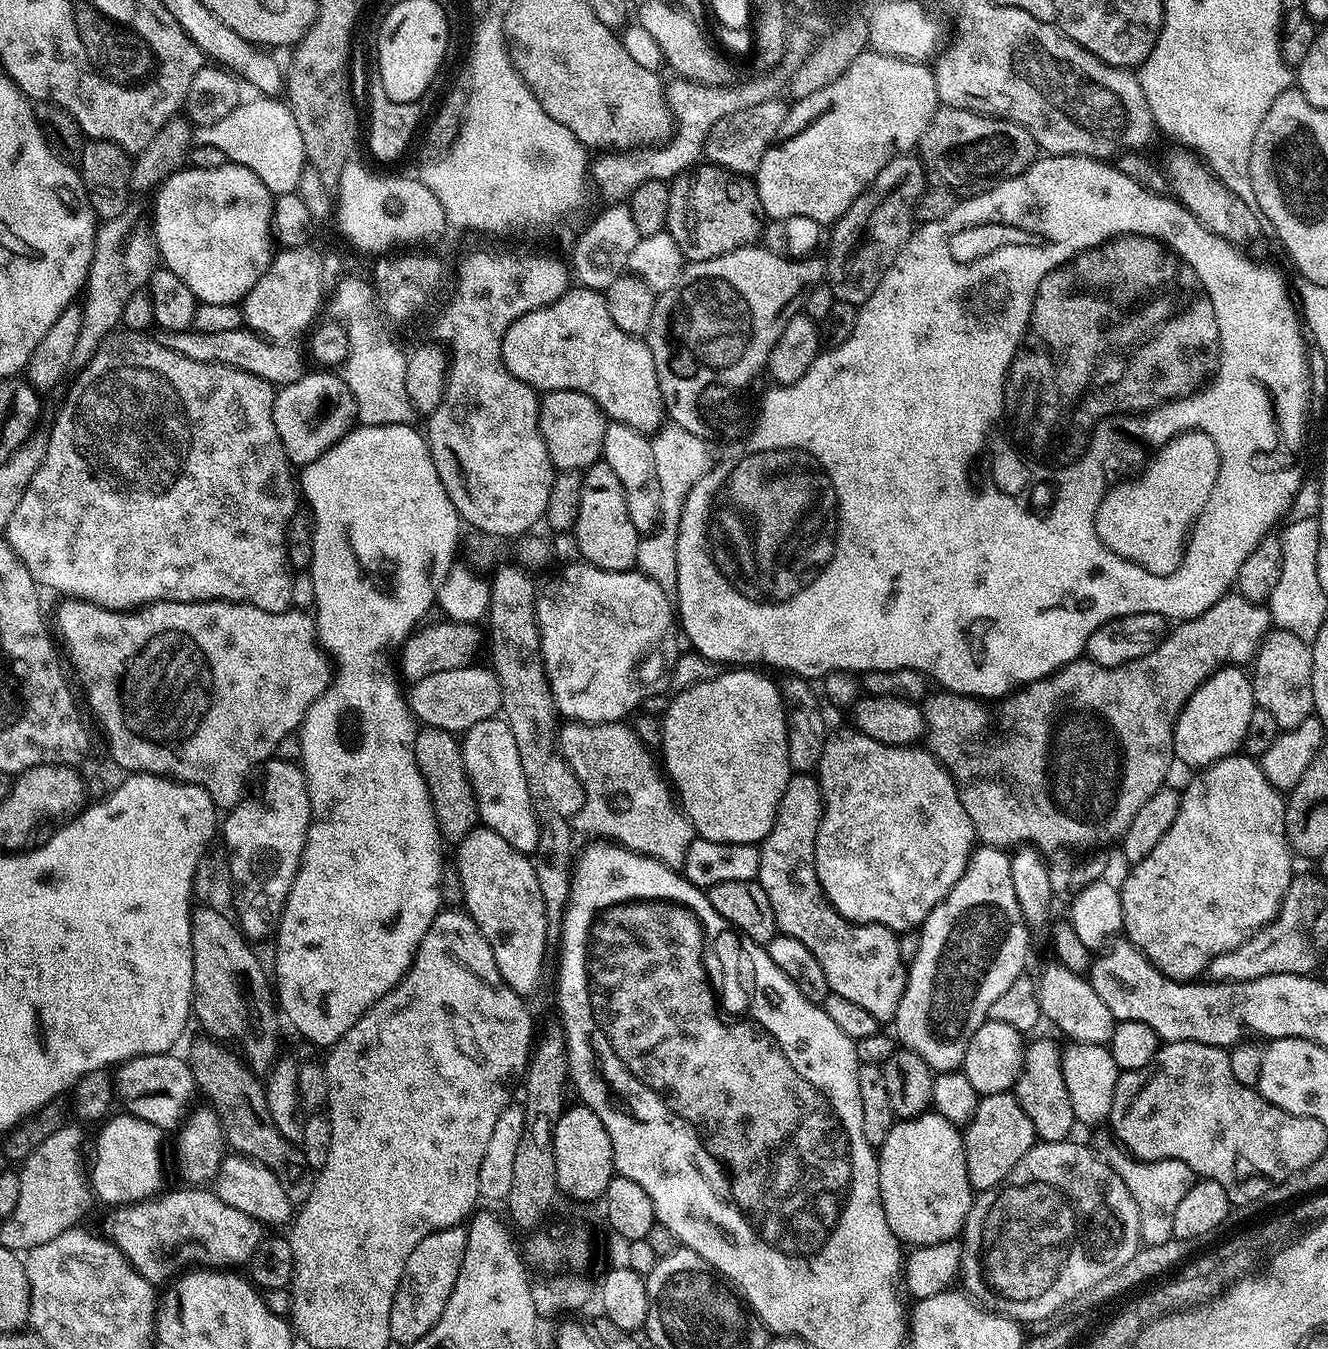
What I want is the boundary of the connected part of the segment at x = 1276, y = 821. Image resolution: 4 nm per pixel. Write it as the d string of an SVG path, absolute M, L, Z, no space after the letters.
M1233 754L1214 762L1208 768L1199 769L1193 776L1196 777L1180 792L1178 818L1174 818L1170 830L1166 830L1166 834L1162 834L1162 838L1158 838L1158 846L1154 846L1154 850L1150 850L1150 854L1146 854L1146 858L1142 858L1127 869L1128 877L1122 882L1119 881L1118 884L1122 902L1122 918L1124 919L1122 932L1127 943L1133 944L1159 972L1166 974L1172 980L1181 982L1195 981L1199 977L1196 976L1199 972L1207 973L1208 964L1214 958L1218 958L1218 954L1226 954L1230 950L1242 946L1242 942L1249 940L1259 928L1269 924L1276 917L1276 912L1280 909L1280 903L1284 901L1284 895L1291 886L1294 875L1294 869L1292 869L1294 853L1288 847L1288 839L1284 833L1285 797L1279 788L1270 786L1266 774L1253 757L1247 754Z

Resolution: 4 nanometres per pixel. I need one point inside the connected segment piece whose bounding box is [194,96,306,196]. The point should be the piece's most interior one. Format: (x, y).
(262, 134)

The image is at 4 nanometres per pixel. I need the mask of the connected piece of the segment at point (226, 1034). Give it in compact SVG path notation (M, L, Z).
M200 906L193 907L192 910L192 957L194 958L194 982L192 983L192 1010L195 1019L200 1019L202 1027L206 1028L212 1035L220 1038L232 1038L240 1042L239 1049L242 1051L244 1058L250 1065L253 1072L257 1074L267 1073L270 1066L277 1059L276 1043L280 1040L280 1024L276 1021L278 1017L278 1004L274 999L274 988L270 983L270 976L264 973L264 968L260 965L260 960L256 957L256 952L251 948L249 937L245 936L240 931L237 921L231 915L223 916L216 908L200 908Z

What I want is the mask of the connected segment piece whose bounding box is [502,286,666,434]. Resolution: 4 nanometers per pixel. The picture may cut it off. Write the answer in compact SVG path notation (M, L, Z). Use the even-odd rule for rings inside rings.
M569 287L568 291L560 295L554 302L550 302L546 306L542 306L538 310L515 320L510 326L510 330L506 330L506 334L502 338L502 358L504 359L504 365L510 370L510 374L514 374L514 378L526 382L530 387L539 390L541 393L574 390L586 394L603 410L609 421L625 424L645 434L656 434L665 423L666 413L662 390L658 386L658 370L654 370L654 358L650 354L647 343L641 337L626 334L626 330L618 330L618 326L614 326L614 318L610 318L610 310L606 306L603 295L595 288Z

